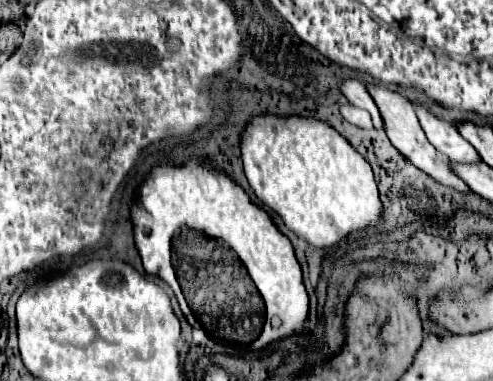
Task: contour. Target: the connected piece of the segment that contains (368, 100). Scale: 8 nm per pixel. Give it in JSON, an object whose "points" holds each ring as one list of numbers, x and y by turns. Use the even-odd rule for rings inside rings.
{"points":[[347,79,347,81,341,85,341,91,343,91,343,95,347,97,349,103,353,103,355,107,361,107,361,109,365,109,365,111,369,111,371,117,373,117,375,129,381,129,381,131,383,131,381,113,379,113,373,97,367,93,367,89,365,89,363,83,359,83,357,79]]}

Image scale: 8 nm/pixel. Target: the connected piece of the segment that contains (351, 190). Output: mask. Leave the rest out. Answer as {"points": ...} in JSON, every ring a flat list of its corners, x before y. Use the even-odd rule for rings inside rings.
{"points":[[257,117,243,133,241,159,257,199,315,249,333,249,347,235,377,227,383,221,383,205,371,165,321,121]]}

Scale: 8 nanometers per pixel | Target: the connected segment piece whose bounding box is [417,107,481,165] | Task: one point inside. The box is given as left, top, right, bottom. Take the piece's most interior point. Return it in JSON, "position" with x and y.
{"position":[445,138]}

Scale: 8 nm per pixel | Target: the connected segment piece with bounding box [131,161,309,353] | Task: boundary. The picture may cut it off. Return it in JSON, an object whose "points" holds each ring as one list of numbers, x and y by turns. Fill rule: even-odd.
{"points":[[189,161,183,167,159,165,141,185,139,201,131,207,131,219,135,243,143,259,145,271,149,275,157,275,171,287,181,307,181,313,191,327,199,327,199,323,195,315,187,311,187,301,179,291,179,281,175,279,175,267,171,259,173,239,179,235,181,229,191,229,205,235,207,239,223,241,237,255,243,267,247,267,247,273,251,275,255,287,263,295,267,307,267,323,259,339,255,339,255,343,249,345,251,351,259,353,271,343,281,341,285,337,309,335,309,295,303,285,301,265,295,259,289,239,283,233,279,233,271,217,263,209,253,205,247,193,239,185,235,185,225,173,215,171,199,161]]}

